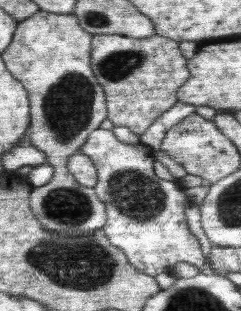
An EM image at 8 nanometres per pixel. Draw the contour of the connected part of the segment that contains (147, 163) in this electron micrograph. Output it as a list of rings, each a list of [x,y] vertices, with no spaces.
[[[99,128],[86,139],[79,151],[93,162],[97,170],[93,189],[106,205],[105,237],[110,245],[124,251],[132,267],[154,277],[173,272],[175,265],[182,262],[196,266],[200,272],[207,270],[208,263],[200,250],[200,243],[187,225],[185,207],[188,195],[175,182],[156,176],[152,149],[141,142],[124,143],[114,136],[113,131]]]

